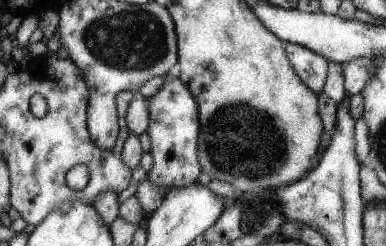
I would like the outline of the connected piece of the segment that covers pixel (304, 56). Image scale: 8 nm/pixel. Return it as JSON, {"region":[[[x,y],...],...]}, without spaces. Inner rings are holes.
{"region":[[[288,42],[287,57],[295,73],[316,92],[322,92],[328,76],[328,61],[314,50]]]}

